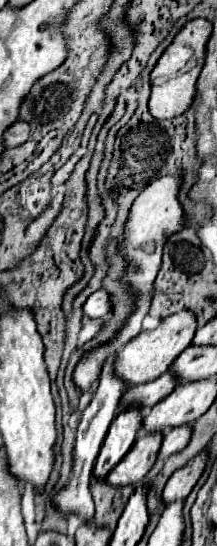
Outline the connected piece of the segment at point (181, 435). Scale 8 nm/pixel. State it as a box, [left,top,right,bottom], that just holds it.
[158,425,190,459]

